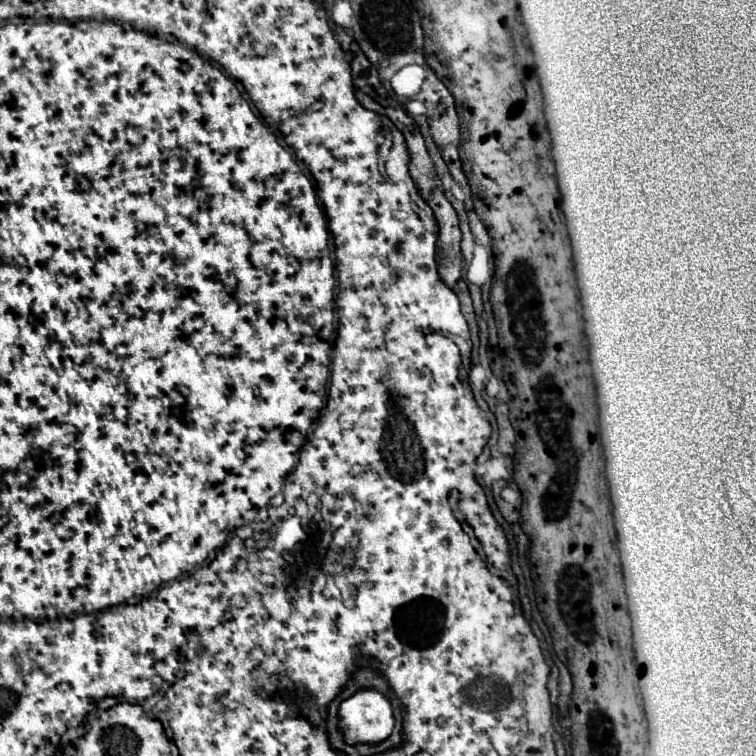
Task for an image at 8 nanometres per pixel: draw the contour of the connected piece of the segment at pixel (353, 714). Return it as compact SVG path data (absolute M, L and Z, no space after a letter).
M360 688L350 698L342 700L338 706L338 732L342 734L348 746L358 744L376 746L390 738L390 734L394 732L394 708L388 696L376 688Z

